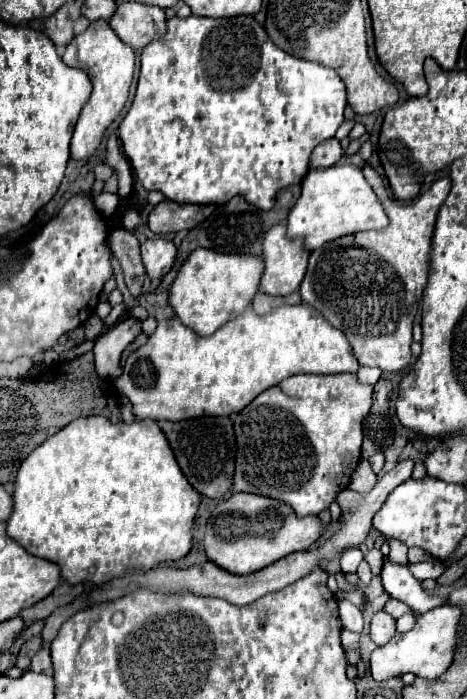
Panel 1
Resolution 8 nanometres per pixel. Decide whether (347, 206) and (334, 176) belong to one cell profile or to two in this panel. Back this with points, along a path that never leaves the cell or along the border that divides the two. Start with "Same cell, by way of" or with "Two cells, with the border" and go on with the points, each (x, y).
Same cell, by way of (345, 191)

